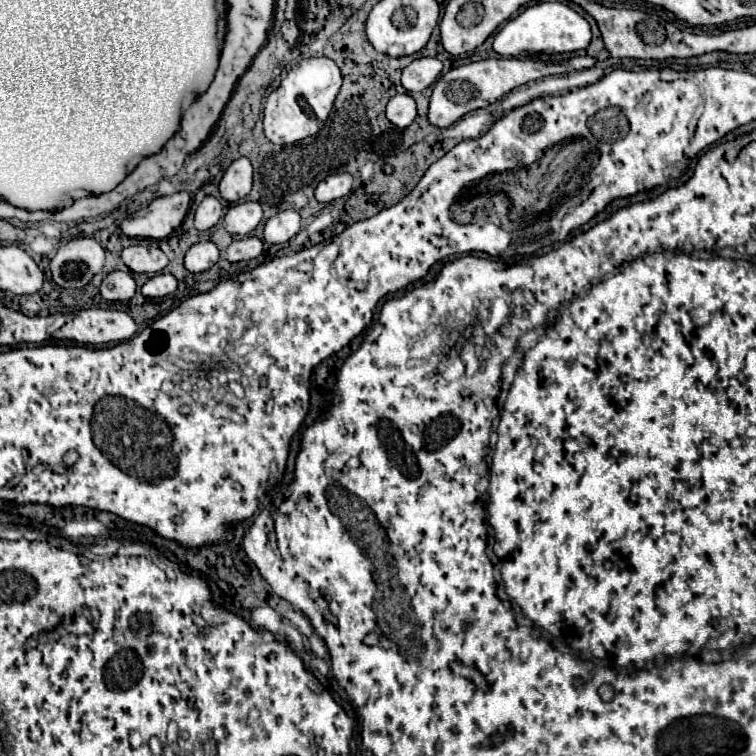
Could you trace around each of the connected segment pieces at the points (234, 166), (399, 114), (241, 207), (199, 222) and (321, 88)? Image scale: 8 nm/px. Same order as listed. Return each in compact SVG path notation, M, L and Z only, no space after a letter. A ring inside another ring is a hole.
M239 157L229 165L229 169L223 173L223 179L219 183L221 197L227 203L235 203L249 195L251 191L251 181L253 181L253 167L247 157Z
M407 93L391 97L389 103L387 103L387 109L385 109L385 115L395 127L401 127L401 129L409 127L413 123L415 115L417 115L413 97L409 97Z
M243 201L243 203L233 205L225 213L223 225L225 225L225 229L229 233L245 237L245 235L249 235L261 223L261 217L263 217L263 211L261 211L261 205L259 203Z
M207 195L207 197L201 201L201 205L197 207L197 211L195 211L195 229L197 229L197 231L211 229L211 227L217 225L217 221L221 219L221 213L223 213L221 201Z
M309 57L295 65L281 81L281 85L269 93L263 109L263 131L271 143L289 145L309 135L317 135L325 125L333 101L341 89L341 71L327 57Z

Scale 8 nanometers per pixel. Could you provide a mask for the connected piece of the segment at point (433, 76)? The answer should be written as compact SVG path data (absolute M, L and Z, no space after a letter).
M421 57L415 59L413 63L409 63L403 69L403 77L401 77L401 85L405 87L405 91L423 91L429 85L433 85L439 77L443 69L443 63L435 57Z

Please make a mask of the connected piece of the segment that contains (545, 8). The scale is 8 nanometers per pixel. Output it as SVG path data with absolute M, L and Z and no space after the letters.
M541 1L527 7L515 19L505 23L493 39L493 51L503 57L519 57L533 53L573 53L587 49L591 41L589 23L561 1Z

